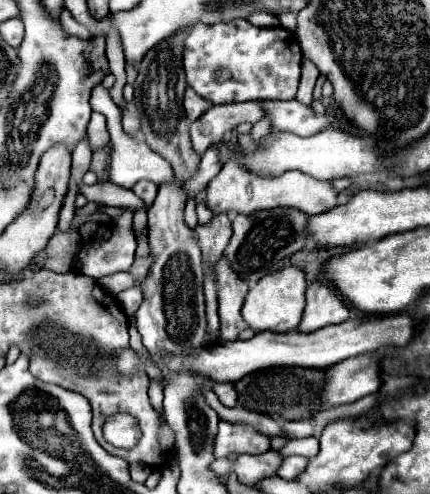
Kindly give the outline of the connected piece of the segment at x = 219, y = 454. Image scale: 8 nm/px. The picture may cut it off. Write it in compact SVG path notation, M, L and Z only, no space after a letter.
M221 420L215 436L215 458L225 458L229 454L263 454L271 448L269 440L269 436L257 434L251 426Z

